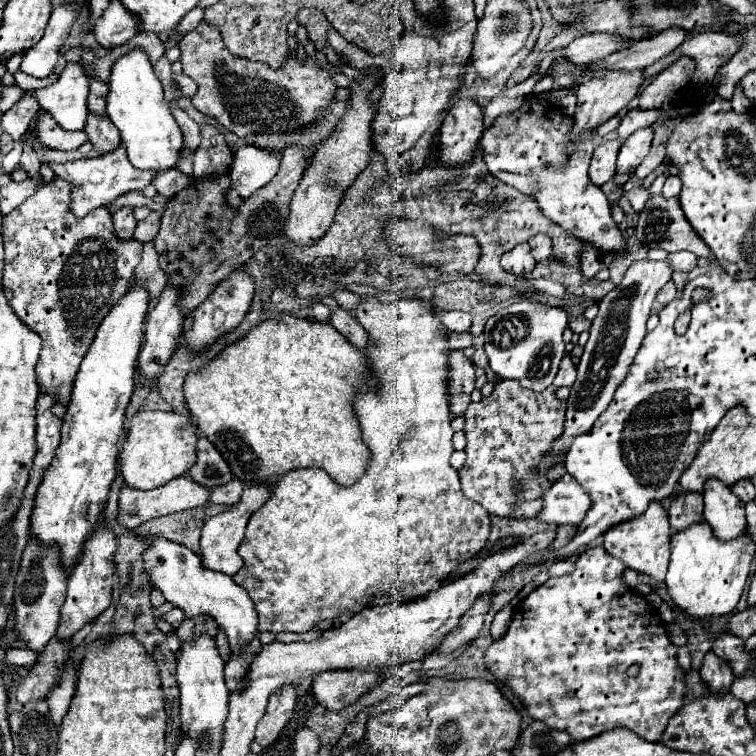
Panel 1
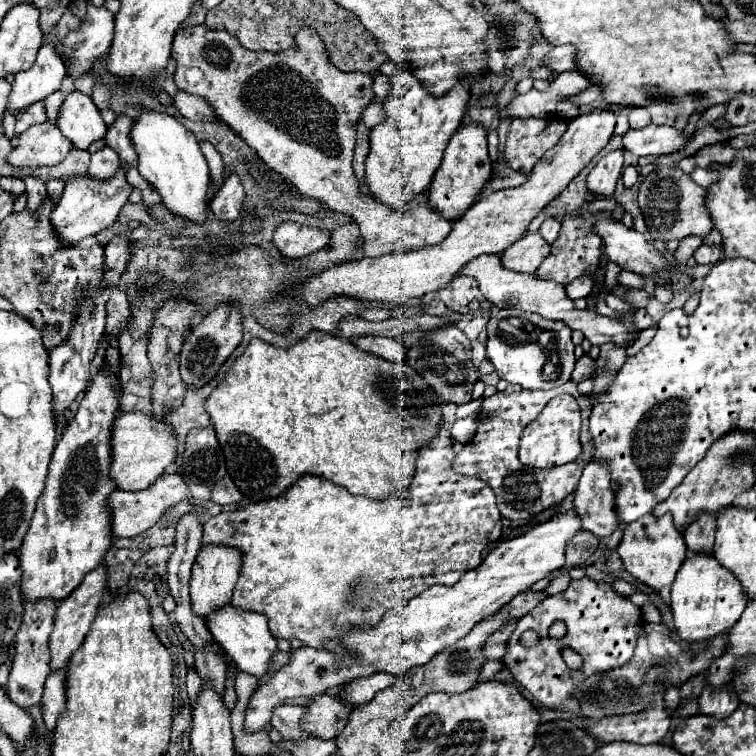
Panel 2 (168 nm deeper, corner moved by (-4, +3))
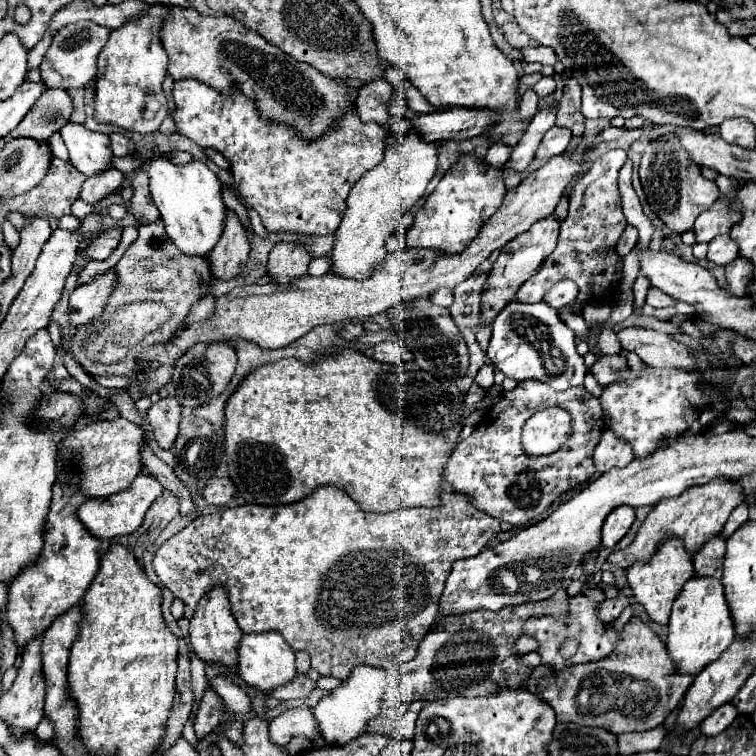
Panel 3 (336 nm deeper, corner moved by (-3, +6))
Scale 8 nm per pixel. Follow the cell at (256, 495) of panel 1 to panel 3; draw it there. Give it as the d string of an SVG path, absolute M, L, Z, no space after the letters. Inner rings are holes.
M223 585L211 587L211 591L201 597L197 603L197 609L189 621L189 639L195 649L195 653L203 661L219 661L225 663L229 669L237 669L237 643L241 639L241 629L231 615L231 603L229 603L229 593Z

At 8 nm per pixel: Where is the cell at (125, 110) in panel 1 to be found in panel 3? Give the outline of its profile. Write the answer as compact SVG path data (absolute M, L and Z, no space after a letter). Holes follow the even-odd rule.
M161 153L159 157L149 159L149 191L153 203L161 211L165 231L175 245L187 255L205 257L215 247L215 241L223 231L227 207L221 201L221 181L203 161L193 159L185 165L175 165L169 155L173 153Z

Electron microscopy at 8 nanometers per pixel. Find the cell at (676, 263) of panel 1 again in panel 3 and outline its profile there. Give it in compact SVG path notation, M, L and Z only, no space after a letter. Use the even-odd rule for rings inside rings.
M719 235L713 241L709 241L709 251L707 251L707 259L713 261L715 265L727 265L731 259L735 259L739 255L737 245L731 241L729 235Z

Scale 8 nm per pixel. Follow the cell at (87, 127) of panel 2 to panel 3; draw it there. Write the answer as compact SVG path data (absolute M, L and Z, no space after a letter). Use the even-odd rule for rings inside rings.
M65 123L61 129L65 147L69 149L69 161L87 177L111 167L109 135L89 131L83 123Z

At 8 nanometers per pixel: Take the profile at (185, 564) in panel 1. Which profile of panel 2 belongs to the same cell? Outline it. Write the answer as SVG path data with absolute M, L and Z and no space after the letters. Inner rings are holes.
M226 606L224 610L214 612L206 620L206 624L208 624L214 640L236 662L236 668L240 672L248 672L254 678L262 678L268 672L270 662L272 662L272 656L278 652L278 644L276 644L276 638L268 630L266 616L256 614L256 612L244 612L244 610L236 610L232 606Z

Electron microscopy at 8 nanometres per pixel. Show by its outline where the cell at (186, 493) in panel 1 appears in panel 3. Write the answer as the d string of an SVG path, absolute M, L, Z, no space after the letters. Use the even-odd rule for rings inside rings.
M143 471L129 489L125 491L119 491L115 495L107 495L107 497L93 497L93 499L87 499L79 509L77 509L77 515L79 519L83 521L83 525L97 537L97 539L113 539L113 537L119 537L119 535L131 535L135 533L141 525L143 525L143 519L145 519L145 513L149 511L151 503L163 493L163 487L161 483L149 475L147 471Z

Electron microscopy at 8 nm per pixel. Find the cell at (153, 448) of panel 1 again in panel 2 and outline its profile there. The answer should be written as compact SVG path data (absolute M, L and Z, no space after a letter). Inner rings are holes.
M124 412L118 414L112 426L112 464L110 480L114 480L118 490L146 490L158 476L164 474L164 468L170 466L176 458L176 436L166 422L158 422L148 414Z

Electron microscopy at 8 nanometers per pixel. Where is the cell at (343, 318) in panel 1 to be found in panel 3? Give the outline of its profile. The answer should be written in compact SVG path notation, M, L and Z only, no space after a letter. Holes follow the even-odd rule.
M385 341L373 345L373 359L383 363L405 363L405 361L413 361L413 355L403 343Z

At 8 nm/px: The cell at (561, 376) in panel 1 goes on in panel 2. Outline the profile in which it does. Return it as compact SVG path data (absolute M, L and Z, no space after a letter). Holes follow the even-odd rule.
M582 356L578 362L576 362L576 368L574 368L574 372L572 372L574 376L572 376L572 382L576 382L576 384L580 384L580 382L584 382L584 380L588 380L588 378L592 378L594 374L596 374L596 366L594 366L594 360L590 358L590 356Z

